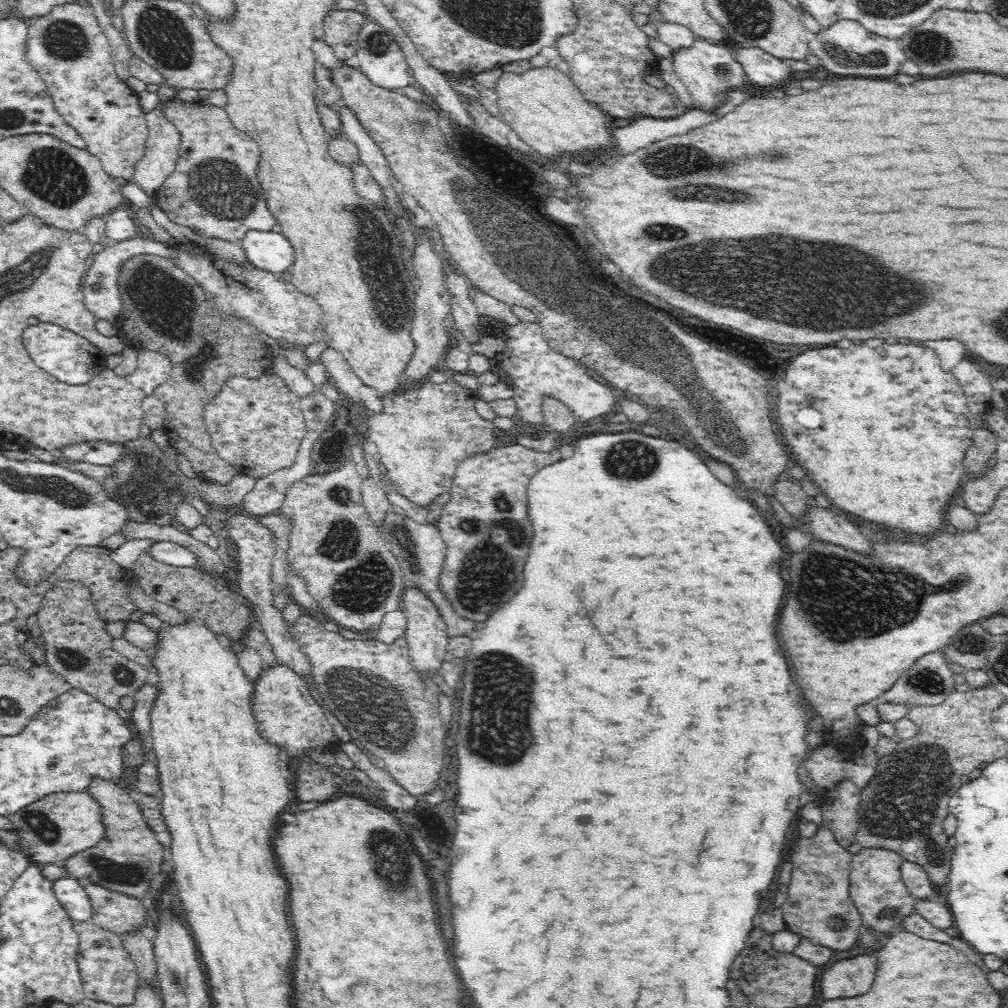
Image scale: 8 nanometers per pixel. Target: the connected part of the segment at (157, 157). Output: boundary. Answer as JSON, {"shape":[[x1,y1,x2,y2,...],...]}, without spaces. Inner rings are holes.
{"shape":[[160,105,145,113,145,123,148,132,145,154,136,164,132,181,147,195,154,196,164,178,175,172,181,134,165,117]]}

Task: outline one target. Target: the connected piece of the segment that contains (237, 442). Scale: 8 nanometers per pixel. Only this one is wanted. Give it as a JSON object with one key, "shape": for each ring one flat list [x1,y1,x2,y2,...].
{"shape":[[269,371,249,379,233,376,230,388,221,388,203,415,204,427,216,452,253,478,289,467,302,449,307,424,302,400,278,375]]}

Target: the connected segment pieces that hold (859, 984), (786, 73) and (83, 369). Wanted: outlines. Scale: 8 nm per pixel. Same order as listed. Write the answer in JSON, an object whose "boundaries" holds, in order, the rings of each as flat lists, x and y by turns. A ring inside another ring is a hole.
{"boundaries":[[[868,952,862,956,838,960,819,968,818,990,822,998,850,998,860,996,870,990,870,984,876,974,878,954]],[[736,48,735,59,741,64,743,72,758,86,778,86,790,80,792,69,773,54,760,48]],[[41,321,26,327,21,335,23,346,34,363,66,384,85,385,107,368,101,349,62,326]]]}

